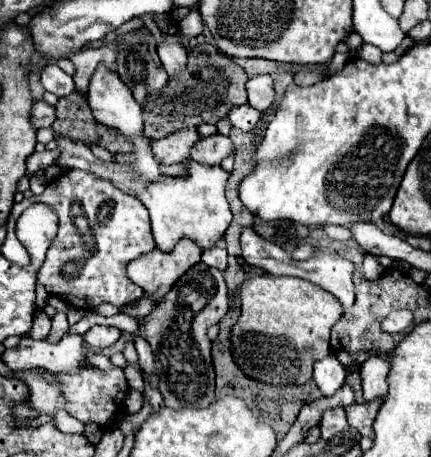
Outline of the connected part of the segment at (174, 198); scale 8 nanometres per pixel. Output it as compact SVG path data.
M55 136L55 140L57 140L57 146L61 148L61 160L57 160L59 166L93 170L97 176L113 180L117 186L125 188L125 192L137 196L145 204L151 216L155 244L163 252L171 252L171 248L183 236L193 238L193 242L199 248L209 250L215 246L215 242L225 234L227 226L231 224L231 210L225 198L225 186L227 186L229 174L221 166L205 166L205 164L189 160L189 170L185 176L177 176L177 178L167 176L165 180L157 184L147 184L145 180L133 180L133 176L125 176L125 168L121 168L121 164L103 162L95 158L89 146L85 144L73 144L59 136Z

